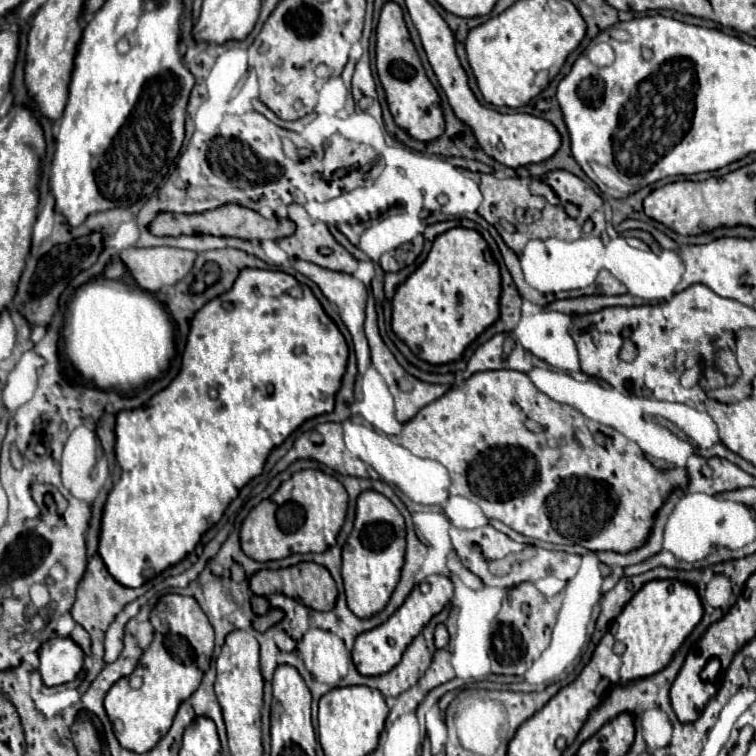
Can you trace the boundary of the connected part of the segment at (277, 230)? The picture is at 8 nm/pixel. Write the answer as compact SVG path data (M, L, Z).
M227 203L219 209L225 211L203 211L203 213L193 213L193 215L175 215L175 213L163 213L157 215L155 221L151 223L151 233L153 235L217 235L217 237L239 237L239 239L247 239L247 241L263 241L263 239L283 239L293 235L295 231L295 223L291 219L265 219L263 215L259 215L253 209L247 207L239 207L235 203Z

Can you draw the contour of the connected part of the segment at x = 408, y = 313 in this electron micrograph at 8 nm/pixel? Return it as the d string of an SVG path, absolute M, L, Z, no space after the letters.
M453 227L441 233L433 241L425 263L413 271L393 295L393 333L405 341L419 359L433 365L461 359L467 345L473 343L491 323L495 323L495 319L499 319L499 265L487 253L487 241L481 233L465 227Z

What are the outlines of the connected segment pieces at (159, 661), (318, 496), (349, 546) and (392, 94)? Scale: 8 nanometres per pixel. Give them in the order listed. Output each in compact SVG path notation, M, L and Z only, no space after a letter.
M165 595L153 609L151 623L155 625L155 639L143 653L139 665L129 677L119 679L105 696L105 711L121 747L135 753L151 751L157 741L165 737L181 701L191 697L201 683L203 671L195 663L195 649L187 635L199 631L213 633L199 603L183 595Z
M305 469L281 483L273 497L249 511L241 525L241 549L255 561L285 559L293 553L323 553L335 545L335 537L345 521L347 491L331 475L319 469Z
M369 489L357 497L357 513L353 531L343 545L343 583L349 609L361 617L369 619L379 613L395 585L399 583L399 573L405 557L405 521L397 507L381 493Z
M385 3L377 23L377 75L385 89L389 111L395 123L417 141L433 141L443 135L445 121L439 107L439 93L429 83L415 45L405 27L403 11L397 3Z

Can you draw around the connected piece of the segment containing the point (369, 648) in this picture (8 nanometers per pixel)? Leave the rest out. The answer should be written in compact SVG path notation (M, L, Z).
M431 575L427 577L431 589L429 593L421 593L419 585L415 585L415 589L409 593L409 597L405 599L405 603L379 627L361 633L355 639L355 647L353 647L353 663L357 667L357 671L361 675L381 675L391 671L391 667L395 667L395 663L399 663L403 651L407 649L407 643L411 643L411 639L415 635L419 635L419 631L429 623L429 619L433 615L437 615L453 597L453 583L443 577L443 575Z

